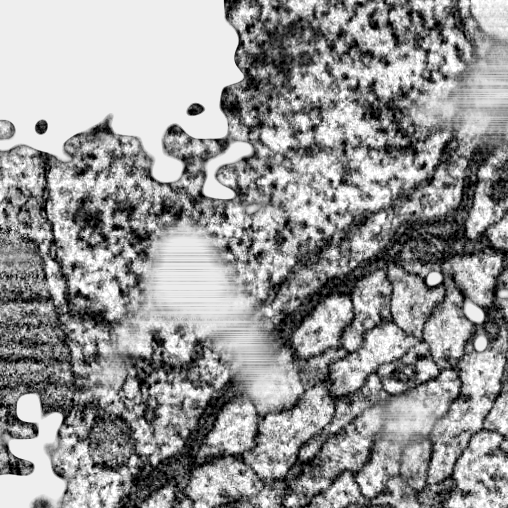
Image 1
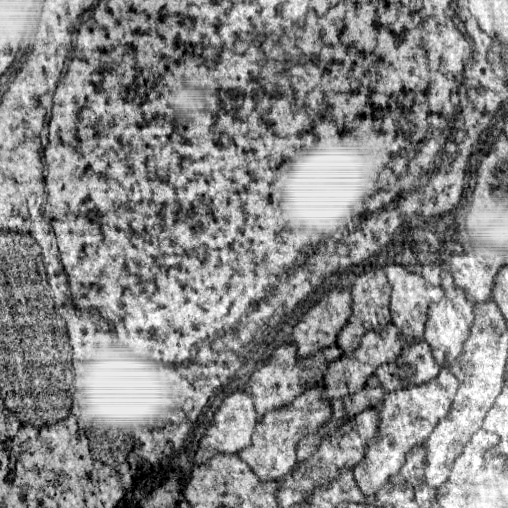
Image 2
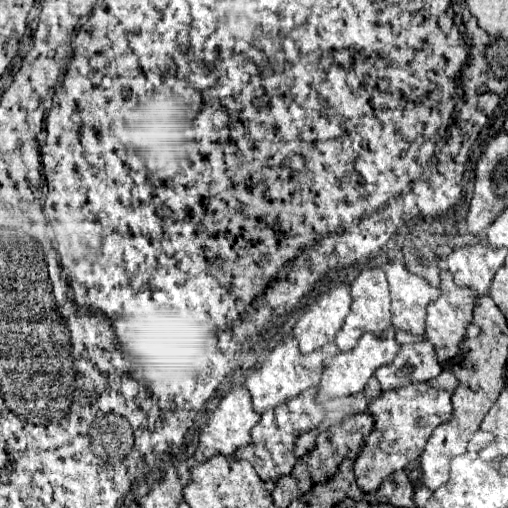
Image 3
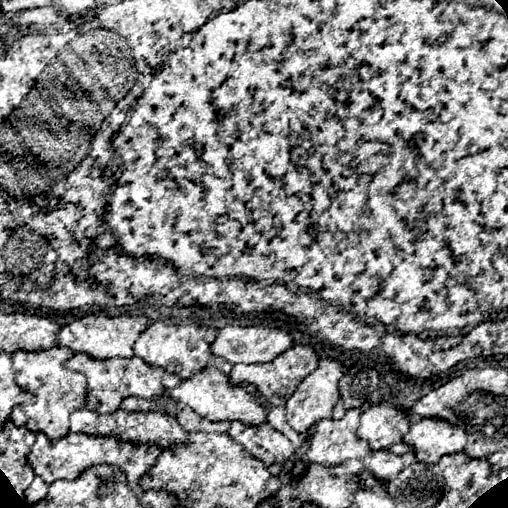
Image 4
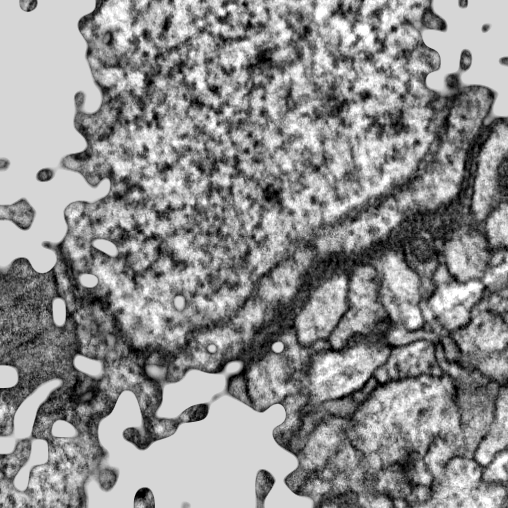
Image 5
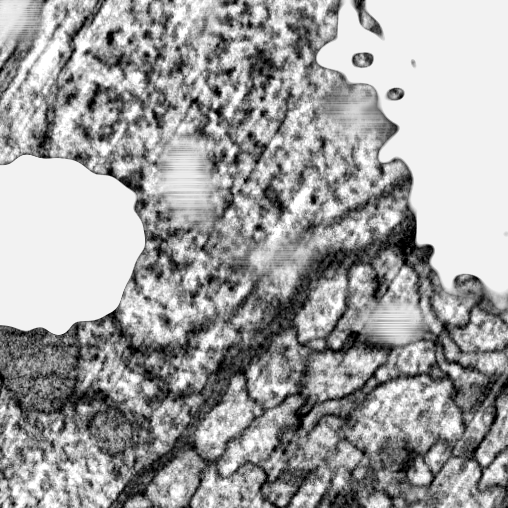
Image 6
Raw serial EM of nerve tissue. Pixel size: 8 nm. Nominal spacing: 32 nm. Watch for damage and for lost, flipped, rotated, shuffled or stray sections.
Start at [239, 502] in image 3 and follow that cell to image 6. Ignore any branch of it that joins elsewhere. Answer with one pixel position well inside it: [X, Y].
[239, 497]

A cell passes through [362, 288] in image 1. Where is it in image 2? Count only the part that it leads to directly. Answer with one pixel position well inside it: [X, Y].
[371, 295]

